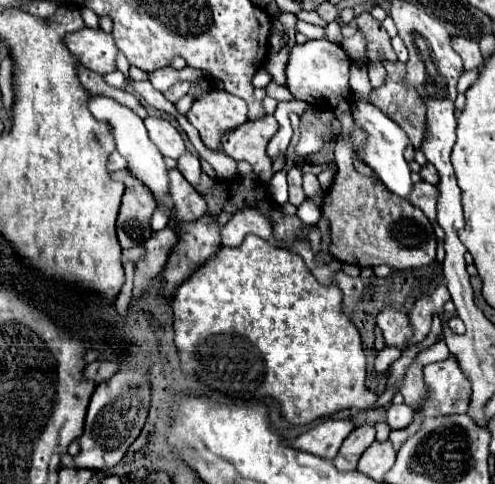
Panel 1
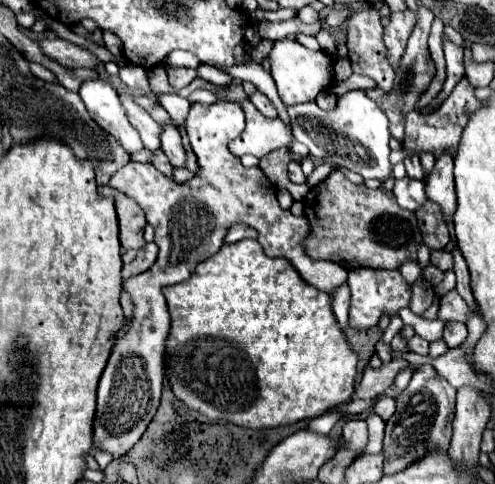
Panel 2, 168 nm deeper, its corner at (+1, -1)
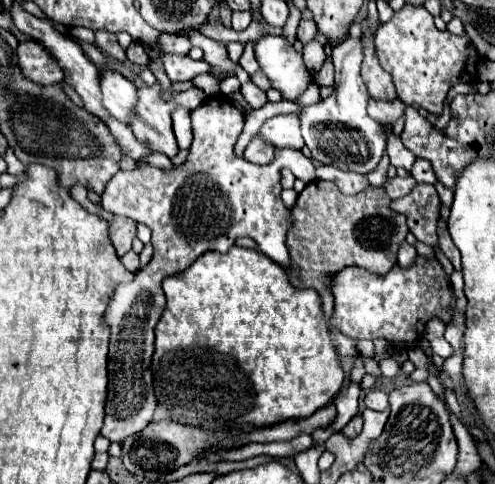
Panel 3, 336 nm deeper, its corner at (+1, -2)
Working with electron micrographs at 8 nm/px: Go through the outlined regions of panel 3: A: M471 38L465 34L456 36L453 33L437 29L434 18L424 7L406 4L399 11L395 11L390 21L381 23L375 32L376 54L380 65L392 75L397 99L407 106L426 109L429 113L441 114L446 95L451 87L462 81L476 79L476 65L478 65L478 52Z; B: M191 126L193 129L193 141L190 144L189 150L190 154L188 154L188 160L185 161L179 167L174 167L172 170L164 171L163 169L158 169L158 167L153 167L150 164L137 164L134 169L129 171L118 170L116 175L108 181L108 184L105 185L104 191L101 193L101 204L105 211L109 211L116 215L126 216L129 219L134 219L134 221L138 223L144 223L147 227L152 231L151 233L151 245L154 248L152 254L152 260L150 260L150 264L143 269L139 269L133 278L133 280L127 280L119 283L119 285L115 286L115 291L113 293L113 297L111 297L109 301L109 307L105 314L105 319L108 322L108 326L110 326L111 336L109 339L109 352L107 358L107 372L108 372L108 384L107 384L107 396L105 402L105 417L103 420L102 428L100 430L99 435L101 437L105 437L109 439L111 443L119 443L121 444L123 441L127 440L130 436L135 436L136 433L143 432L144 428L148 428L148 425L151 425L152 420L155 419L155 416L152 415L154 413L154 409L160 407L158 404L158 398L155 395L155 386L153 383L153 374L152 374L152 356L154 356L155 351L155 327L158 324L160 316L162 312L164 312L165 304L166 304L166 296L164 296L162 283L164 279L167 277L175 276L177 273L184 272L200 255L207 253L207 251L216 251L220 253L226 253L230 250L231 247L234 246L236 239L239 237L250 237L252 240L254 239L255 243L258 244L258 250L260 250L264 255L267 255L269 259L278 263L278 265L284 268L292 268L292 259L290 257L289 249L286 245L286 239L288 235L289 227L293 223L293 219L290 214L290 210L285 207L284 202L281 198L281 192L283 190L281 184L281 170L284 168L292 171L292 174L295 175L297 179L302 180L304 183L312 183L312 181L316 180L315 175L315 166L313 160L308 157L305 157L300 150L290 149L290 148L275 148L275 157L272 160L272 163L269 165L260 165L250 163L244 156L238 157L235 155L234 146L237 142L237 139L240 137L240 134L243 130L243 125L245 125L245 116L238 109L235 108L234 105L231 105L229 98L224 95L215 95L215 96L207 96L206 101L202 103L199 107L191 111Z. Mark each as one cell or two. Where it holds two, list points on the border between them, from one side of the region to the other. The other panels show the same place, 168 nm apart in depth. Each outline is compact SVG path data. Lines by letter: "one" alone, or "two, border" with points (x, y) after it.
A: one
B: one

